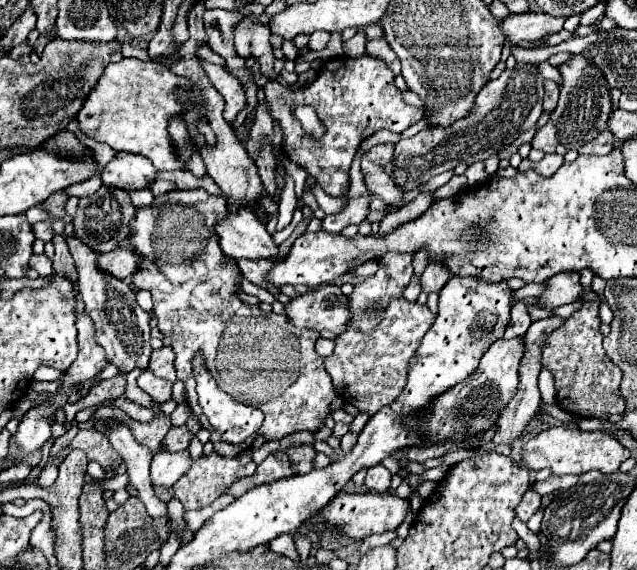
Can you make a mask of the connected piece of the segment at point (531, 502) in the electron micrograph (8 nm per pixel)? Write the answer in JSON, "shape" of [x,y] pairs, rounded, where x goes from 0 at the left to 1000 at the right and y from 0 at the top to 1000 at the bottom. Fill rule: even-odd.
{"shape":[[[829,858],[829,865],[819,872],[819,879],[810,886],[807,896],[810,896],[810,907],[826,918],[845,896],[845,889],[848,889],[848,868]]]}

